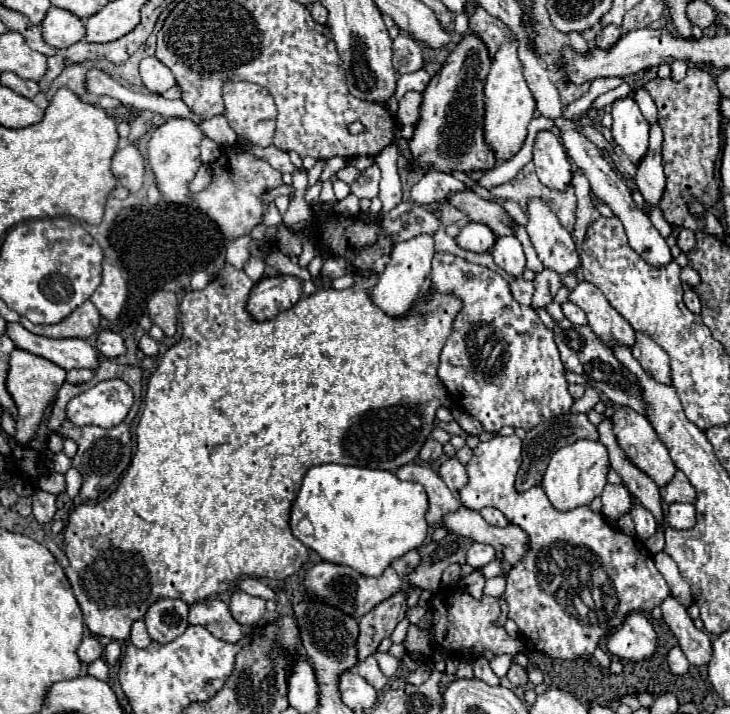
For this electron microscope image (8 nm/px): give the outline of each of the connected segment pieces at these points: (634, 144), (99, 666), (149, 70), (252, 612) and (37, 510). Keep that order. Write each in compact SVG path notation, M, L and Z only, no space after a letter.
M632 97L614 101L612 117L614 117L614 123L612 123L614 143L622 147L622 151L634 165L638 165L648 149L650 123L642 117Z
M98 659L98 661L94 661L94 663L88 665L88 675L96 677L96 679L106 681L108 679L108 673L110 673L110 667L108 667L106 659Z
M146 57L140 61L140 77L146 89L152 93L164 93L172 85L176 85L176 79L170 73L170 69L164 63L160 63L156 57Z
M234 591L232 599L230 599L230 613L244 629L248 629L248 627L254 627L256 623L262 621L264 603L266 601L260 597L252 597L244 591Z
M36 489L32 495L32 509L34 509L34 517L38 523L48 523L54 519L56 513L56 495L46 493L42 489Z

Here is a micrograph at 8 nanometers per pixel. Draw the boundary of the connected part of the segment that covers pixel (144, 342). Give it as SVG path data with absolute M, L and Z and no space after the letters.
M144 335L144 337L140 339L138 347L140 347L140 351L142 351L144 355L148 355L148 357L156 357L156 355L158 355L158 343L156 343L150 335Z

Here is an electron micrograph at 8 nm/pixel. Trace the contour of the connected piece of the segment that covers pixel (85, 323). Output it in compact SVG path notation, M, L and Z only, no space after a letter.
M84 301L78 309L74 309L74 313L70 313L70 317L66 317L60 323L54 323L54 325L34 325L26 317L20 317L20 323L28 331L32 331L36 335L42 335L42 337L52 337L52 339L82 337L82 339L88 339L92 333L98 331L100 313L98 313L98 309L90 301Z

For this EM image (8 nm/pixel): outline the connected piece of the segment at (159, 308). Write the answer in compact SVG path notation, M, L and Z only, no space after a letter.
M170 291L154 293L148 303L148 317L154 325L158 325L166 337L176 333L176 315L178 315L178 299Z

